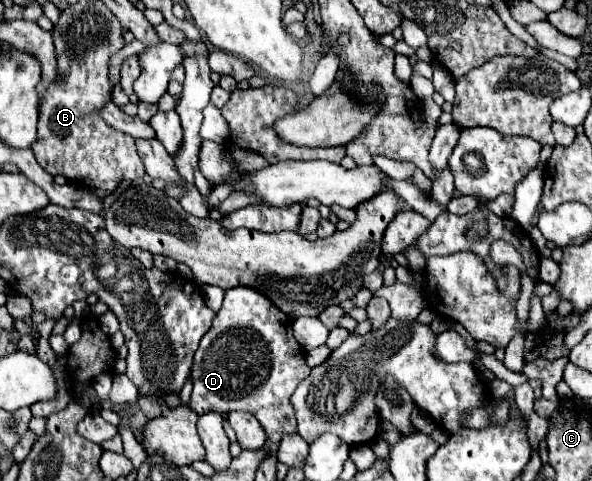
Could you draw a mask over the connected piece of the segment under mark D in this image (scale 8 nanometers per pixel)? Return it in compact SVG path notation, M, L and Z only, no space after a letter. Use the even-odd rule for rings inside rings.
M245 286L227 290L223 306L213 318L211 330L201 338L199 348L195 352L195 362L191 368L193 394L189 406L197 414L205 414L211 410L219 414L229 414L233 410L247 410L259 420L271 442L279 442L285 434L295 432L297 422L289 398L299 386L299 382L307 378L307 374L311 374L311 368L305 362L305 354L299 342L295 340L291 326L293 318L283 314L271 300L263 298L263 294L259 294L257 290L247 290Z

